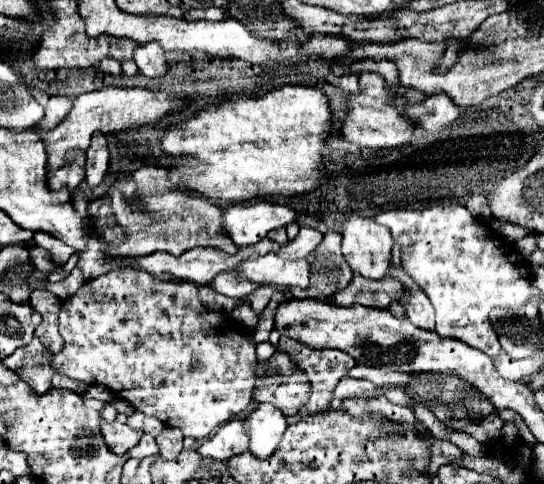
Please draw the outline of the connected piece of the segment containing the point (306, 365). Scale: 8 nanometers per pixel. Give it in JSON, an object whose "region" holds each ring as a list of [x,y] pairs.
{"region":[[[292,342],[290,346],[276,346],[276,348],[282,350],[282,352],[288,352],[290,360],[294,360],[294,364],[298,364],[298,368],[302,368],[302,370],[306,372],[306,376],[308,376],[308,380],[310,380],[310,384],[312,384],[312,396],[310,396],[308,404],[306,404],[296,416],[290,416],[290,418],[288,418],[288,424],[300,422],[300,420],[304,420],[308,414],[316,414],[316,412],[320,412],[320,410],[328,410],[328,404],[330,404],[330,400],[334,398],[332,392],[334,392],[338,380],[340,380],[352,366],[358,364],[350,354],[340,352],[340,350],[314,350],[314,348],[308,348],[308,346],[304,346],[304,344],[296,344],[296,342]]]}

